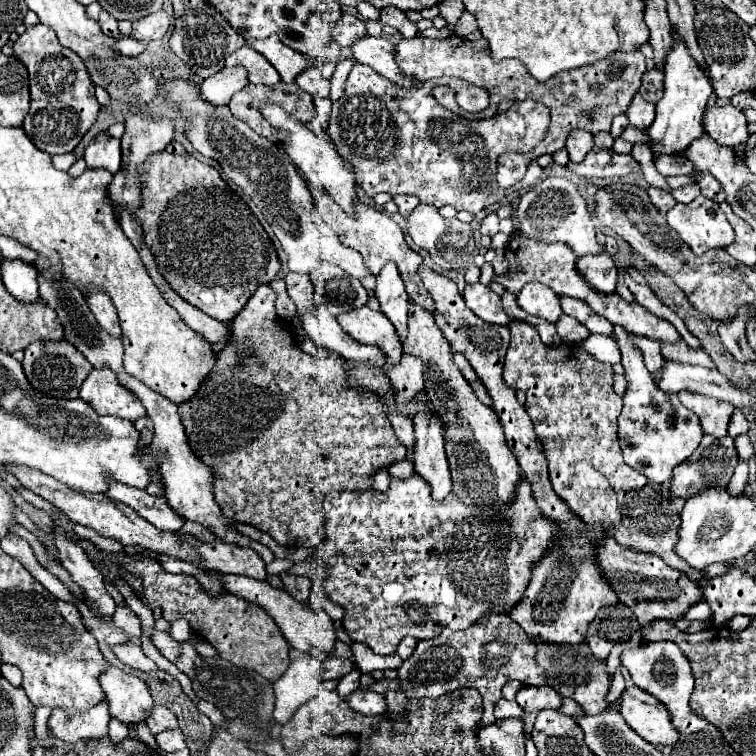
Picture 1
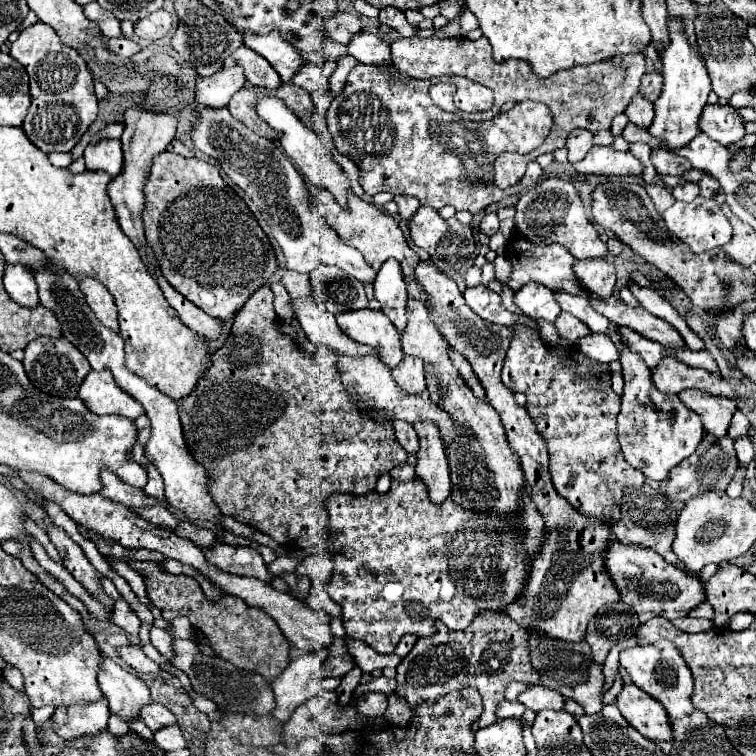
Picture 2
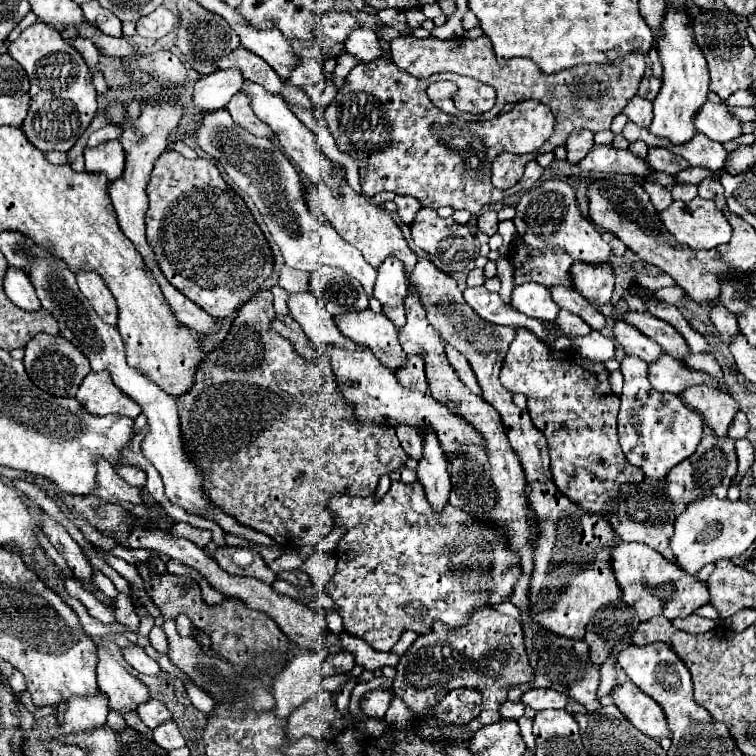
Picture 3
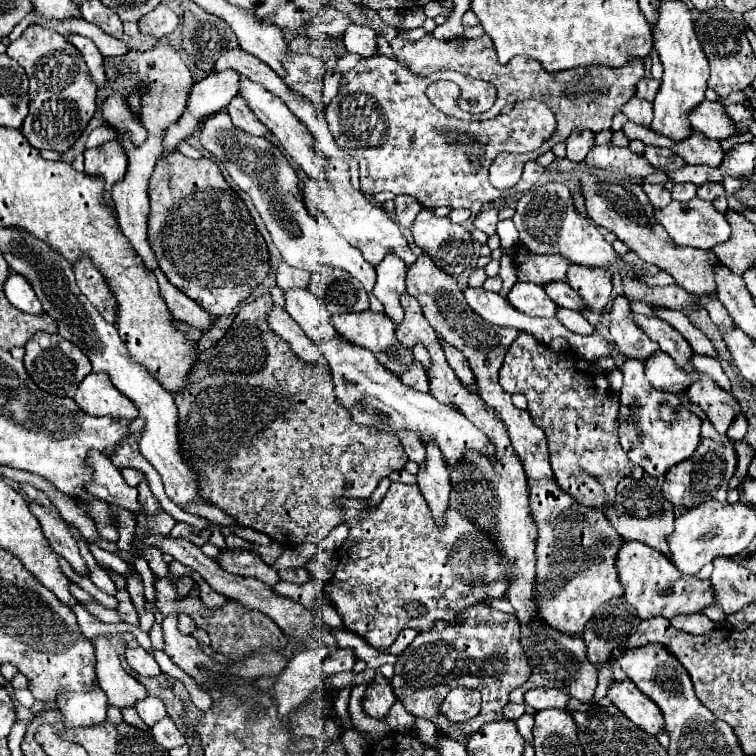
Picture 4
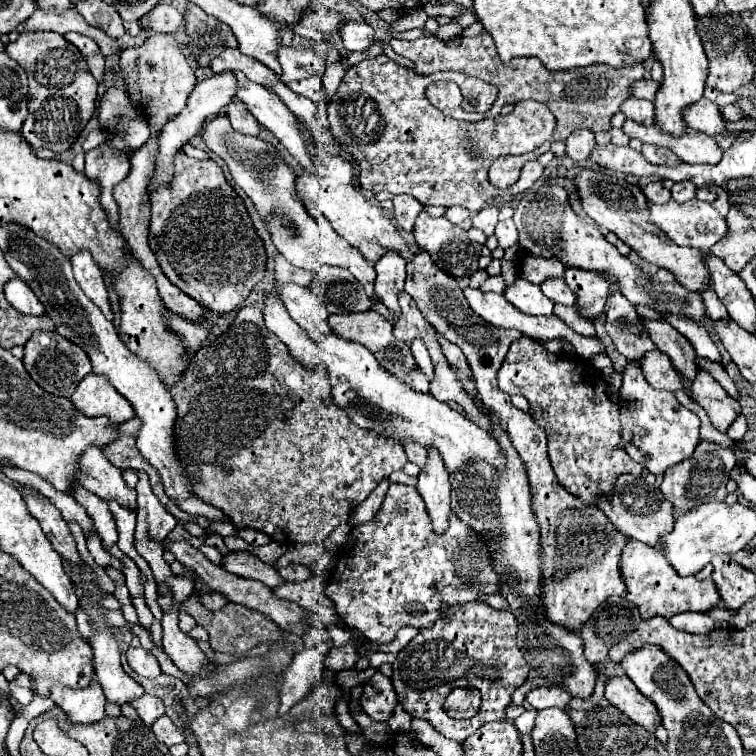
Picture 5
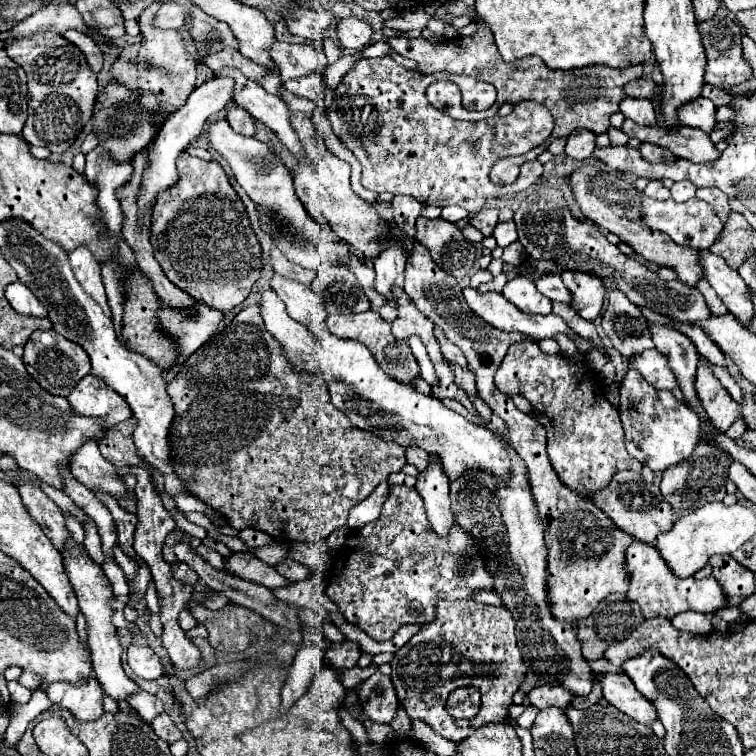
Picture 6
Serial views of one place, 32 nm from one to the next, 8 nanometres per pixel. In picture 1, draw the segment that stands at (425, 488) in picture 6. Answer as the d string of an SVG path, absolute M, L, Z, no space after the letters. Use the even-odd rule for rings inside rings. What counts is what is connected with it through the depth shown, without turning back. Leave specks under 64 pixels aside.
M420 412L414 420L416 432L416 452L414 452L414 470L420 474L432 488L434 500L444 500L450 490L450 468L444 452L442 426L436 418Z

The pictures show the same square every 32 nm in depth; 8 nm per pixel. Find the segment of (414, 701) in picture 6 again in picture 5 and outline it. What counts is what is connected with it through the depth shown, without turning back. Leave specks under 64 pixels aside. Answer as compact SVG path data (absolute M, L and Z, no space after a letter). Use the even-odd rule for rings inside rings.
M464 602L464 604L442 604L442 616L432 624L430 628L420 628L420 632L412 638L412 642L396 654L396 660L392 664L392 684L398 694L400 704L412 718L422 718L434 726L436 732L442 736L462 742L472 732L476 732L482 724L504 720L506 718L506 706L512 702L512 692L522 686L522 682L528 676L528 664L516 644L516 620L510 610L496 610L484 602ZM456 688L478 688L482 692L482 706L480 712L470 720L454 720L444 710L446 696Z

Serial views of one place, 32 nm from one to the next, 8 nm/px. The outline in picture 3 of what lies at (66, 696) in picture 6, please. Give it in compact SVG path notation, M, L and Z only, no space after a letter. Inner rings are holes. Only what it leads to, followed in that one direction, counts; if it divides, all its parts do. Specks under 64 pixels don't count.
M98 692L96 696L72 696L66 702L56 706L60 712L60 732L78 732L78 730L92 730L106 724L108 716L108 698Z

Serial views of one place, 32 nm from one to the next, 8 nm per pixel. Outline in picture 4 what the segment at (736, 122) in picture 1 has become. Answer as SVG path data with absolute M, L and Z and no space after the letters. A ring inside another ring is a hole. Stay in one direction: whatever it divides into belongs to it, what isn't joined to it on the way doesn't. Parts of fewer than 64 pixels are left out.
M704 100L692 112L688 112L688 120L694 130L706 134L708 138L722 140L736 132L734 122L724 114L722 104Z

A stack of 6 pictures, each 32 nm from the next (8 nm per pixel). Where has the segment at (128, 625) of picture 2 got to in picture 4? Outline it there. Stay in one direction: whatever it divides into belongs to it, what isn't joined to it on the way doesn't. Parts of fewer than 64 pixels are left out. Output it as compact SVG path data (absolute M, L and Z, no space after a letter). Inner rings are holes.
M118 588L116 590L116 600L118 600L118 612L120 612L122 620L126 624L138 624L138 614L136 614L136 608L134 608L126 588Z

